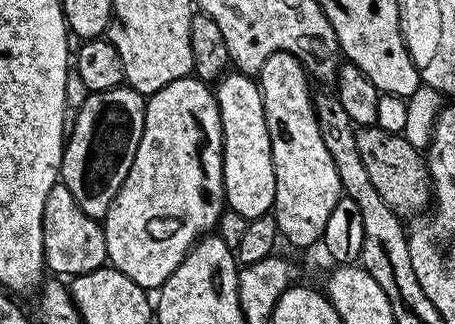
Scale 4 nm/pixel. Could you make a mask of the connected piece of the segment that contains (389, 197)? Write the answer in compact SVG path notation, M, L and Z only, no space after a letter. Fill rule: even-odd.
M362 126L357 130L359 156L363 156L363 164L367 168L367 176L371 176L371 184L375 184L375 192L383 196L383 200L396 213L398 218L409 220L412 214L424 215L425 209L431 206L431 179L427 158L418 147L412 146L404 134L392 134L378 126Z

